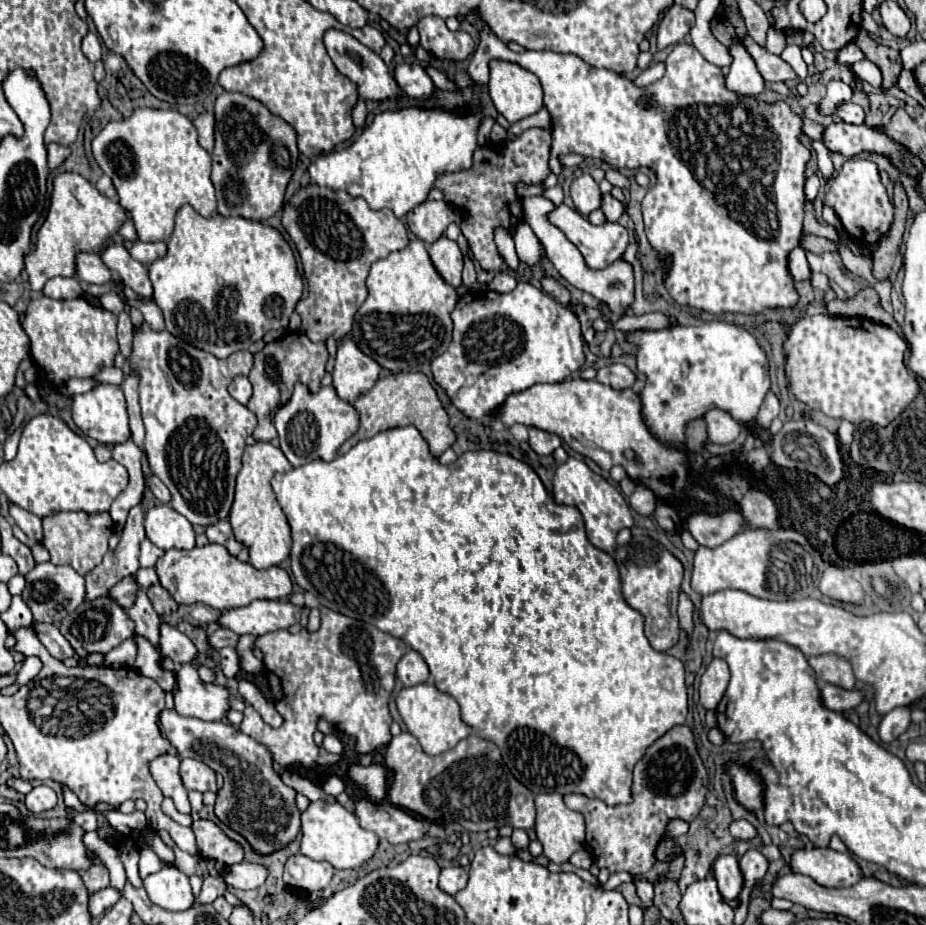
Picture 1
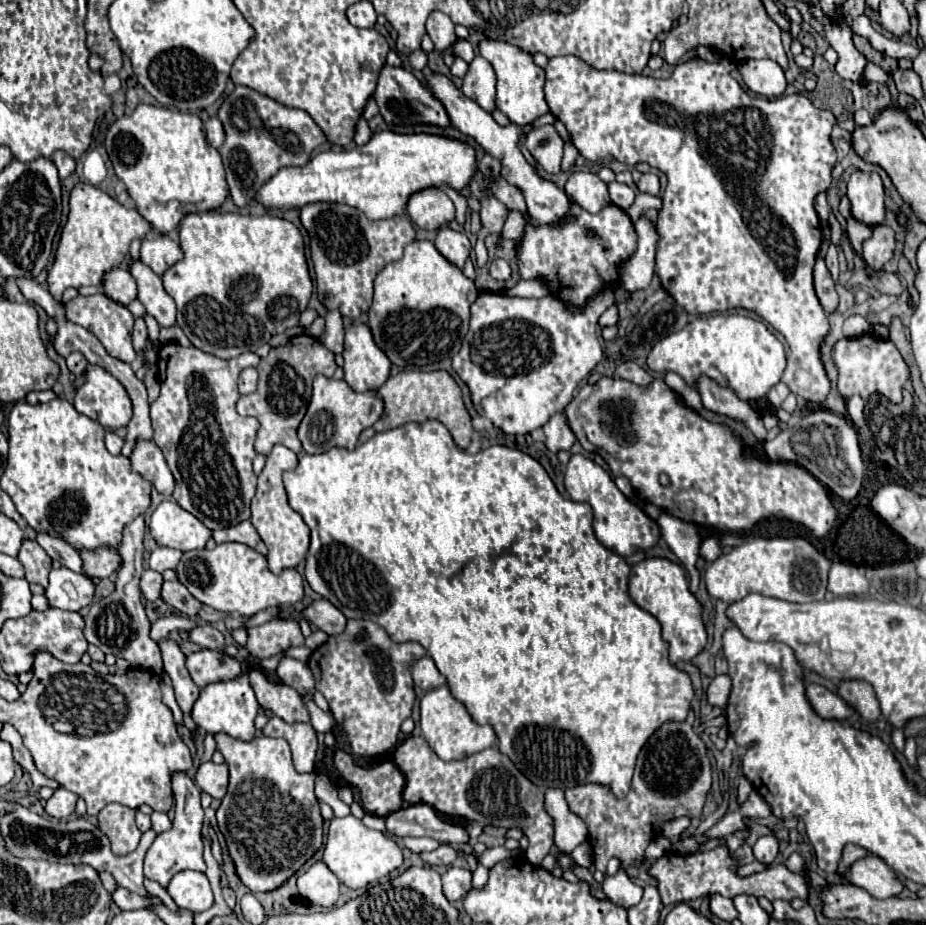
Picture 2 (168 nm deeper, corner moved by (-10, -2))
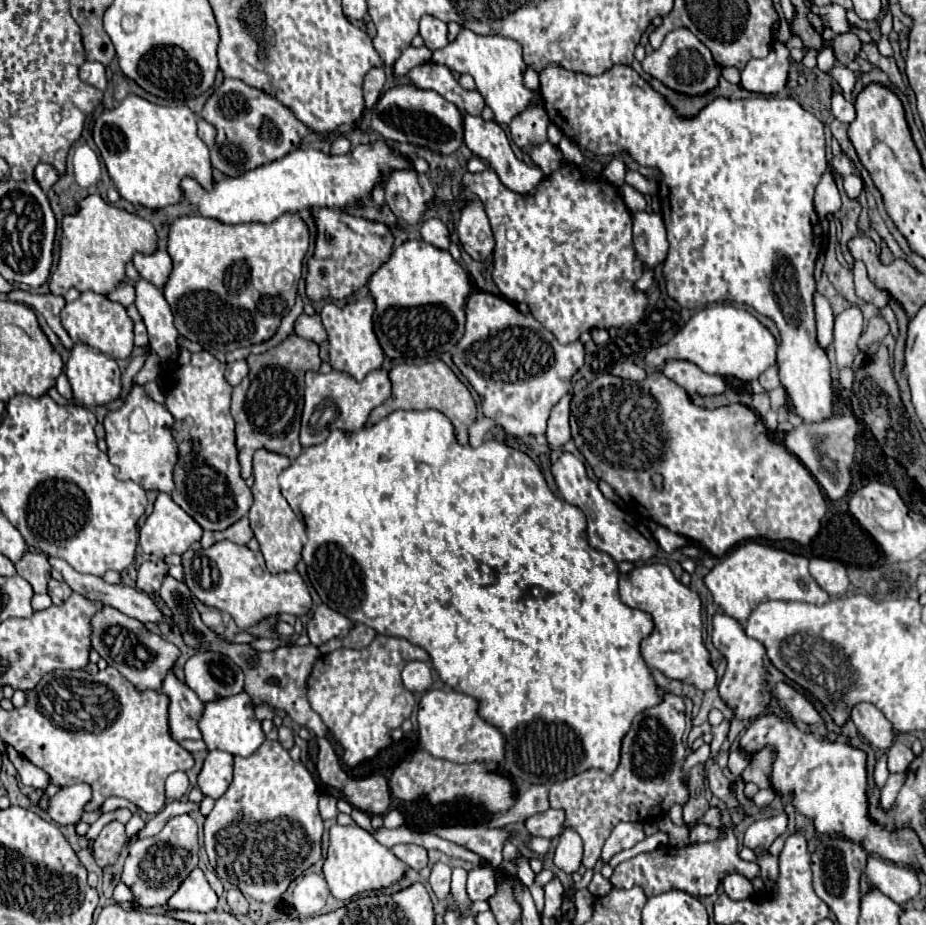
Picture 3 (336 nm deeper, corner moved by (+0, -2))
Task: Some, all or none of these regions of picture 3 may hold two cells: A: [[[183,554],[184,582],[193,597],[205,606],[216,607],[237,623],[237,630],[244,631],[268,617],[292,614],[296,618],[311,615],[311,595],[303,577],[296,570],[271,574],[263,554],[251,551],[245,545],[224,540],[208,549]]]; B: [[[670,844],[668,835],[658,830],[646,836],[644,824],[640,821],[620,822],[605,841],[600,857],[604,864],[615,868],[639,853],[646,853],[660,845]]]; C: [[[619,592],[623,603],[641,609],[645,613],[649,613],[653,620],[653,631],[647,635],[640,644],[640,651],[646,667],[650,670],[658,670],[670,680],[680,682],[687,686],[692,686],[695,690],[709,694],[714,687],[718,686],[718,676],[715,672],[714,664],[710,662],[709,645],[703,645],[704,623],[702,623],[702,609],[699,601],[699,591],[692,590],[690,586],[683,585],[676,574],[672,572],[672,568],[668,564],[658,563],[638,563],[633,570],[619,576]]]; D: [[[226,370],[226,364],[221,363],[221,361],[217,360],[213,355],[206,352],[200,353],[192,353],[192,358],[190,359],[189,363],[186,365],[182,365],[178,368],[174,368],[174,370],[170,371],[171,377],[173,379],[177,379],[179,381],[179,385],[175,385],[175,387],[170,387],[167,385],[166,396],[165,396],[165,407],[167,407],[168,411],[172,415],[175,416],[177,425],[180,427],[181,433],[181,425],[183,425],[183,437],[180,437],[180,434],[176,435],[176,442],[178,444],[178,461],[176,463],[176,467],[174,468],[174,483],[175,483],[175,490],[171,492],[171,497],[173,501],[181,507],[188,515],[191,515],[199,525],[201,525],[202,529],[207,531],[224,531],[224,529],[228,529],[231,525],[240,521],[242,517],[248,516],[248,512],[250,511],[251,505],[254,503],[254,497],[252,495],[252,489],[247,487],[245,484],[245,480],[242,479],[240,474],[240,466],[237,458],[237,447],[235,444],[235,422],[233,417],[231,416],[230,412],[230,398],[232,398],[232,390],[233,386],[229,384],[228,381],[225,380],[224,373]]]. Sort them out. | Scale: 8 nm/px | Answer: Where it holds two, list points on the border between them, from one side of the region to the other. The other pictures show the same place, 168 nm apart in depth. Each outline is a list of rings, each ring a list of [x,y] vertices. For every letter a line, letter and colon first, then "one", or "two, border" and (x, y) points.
A: one
B: two, border (646, 838), (628, 848), (615, 852), (607, 862)
C: one
D: one

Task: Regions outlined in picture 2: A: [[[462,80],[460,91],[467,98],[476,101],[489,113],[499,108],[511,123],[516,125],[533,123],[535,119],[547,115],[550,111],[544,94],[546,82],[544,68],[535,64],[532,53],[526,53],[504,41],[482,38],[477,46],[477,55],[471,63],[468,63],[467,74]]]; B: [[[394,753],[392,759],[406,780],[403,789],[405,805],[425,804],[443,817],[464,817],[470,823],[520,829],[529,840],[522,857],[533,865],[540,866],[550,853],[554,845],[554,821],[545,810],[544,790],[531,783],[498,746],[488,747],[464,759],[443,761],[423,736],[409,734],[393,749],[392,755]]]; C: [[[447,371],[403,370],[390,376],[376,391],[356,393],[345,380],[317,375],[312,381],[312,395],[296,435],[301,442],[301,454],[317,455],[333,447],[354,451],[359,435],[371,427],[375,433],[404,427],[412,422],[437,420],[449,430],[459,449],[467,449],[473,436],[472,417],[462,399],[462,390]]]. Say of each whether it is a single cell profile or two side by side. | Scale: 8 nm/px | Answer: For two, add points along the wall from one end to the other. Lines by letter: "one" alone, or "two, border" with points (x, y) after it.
A: two, border (477, 53), (481, 54), (488, 61), (494, 71), (496, 107)
B: one
C: two, border (376, 391), (375, 395), (382, 402), (383, 410), (378, 419), (370, 426)

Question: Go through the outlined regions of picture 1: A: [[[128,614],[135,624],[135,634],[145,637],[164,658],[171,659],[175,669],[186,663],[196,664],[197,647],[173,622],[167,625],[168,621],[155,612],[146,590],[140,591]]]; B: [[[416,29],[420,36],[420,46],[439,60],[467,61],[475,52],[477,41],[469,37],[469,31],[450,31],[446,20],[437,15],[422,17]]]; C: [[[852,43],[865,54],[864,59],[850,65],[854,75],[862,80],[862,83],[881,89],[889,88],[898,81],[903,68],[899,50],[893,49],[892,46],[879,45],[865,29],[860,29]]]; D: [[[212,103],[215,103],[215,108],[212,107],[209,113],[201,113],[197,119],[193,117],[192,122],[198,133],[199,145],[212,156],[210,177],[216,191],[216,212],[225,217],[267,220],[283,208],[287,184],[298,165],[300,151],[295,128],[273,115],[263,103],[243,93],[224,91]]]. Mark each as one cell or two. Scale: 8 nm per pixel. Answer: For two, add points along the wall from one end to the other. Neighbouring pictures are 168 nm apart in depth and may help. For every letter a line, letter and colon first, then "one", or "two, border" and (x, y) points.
A: two, border (163, 619), (158, 630), (158, 643), (161, 652)
B: one
C: two, border (865, 58), (868, 58), (880, 71), (882, 87)
D: two, border (212, 110), (214, 124), (211, 154)

